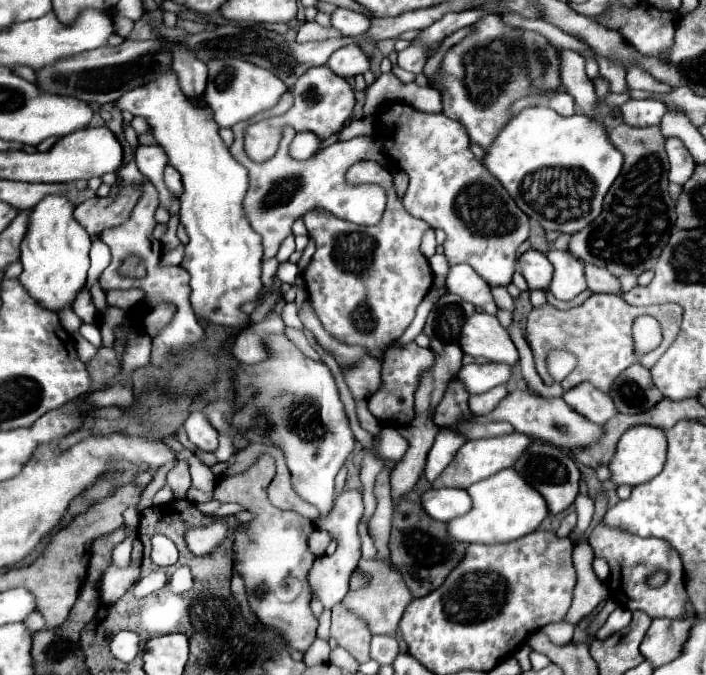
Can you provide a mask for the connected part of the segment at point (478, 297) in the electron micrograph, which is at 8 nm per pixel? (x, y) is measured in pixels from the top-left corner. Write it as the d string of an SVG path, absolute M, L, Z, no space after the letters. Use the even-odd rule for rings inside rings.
M451 265L445 285L449 293L461 295L465 301L471 301L475 307L481 307L489 315L497 315L497 305L493 301L489 285L469 265Z

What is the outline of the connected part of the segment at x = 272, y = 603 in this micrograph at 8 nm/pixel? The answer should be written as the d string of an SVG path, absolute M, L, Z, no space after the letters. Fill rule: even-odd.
M261 453L261 457L243 473L221 477L213 491L213 501L237 503L253 515L249 523L239 525L233 533L235 571L245 583L249 607L255 613L257 621L283 637L289 647L307 651L315 641L317 629L317 619L309 609L311 587L307 583L307 571L313 563L313 553L307 547L307 537L313 531L313 523L295 511L283 511L269 503L267 487L273 477L275 459L269 453Z

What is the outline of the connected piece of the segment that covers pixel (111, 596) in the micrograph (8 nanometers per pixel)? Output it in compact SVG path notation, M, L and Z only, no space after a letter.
M135 539L132 546L129 564L119 568L112 563L102 577L101 599L105 605L117 603L141 575L143 545L139 539Z

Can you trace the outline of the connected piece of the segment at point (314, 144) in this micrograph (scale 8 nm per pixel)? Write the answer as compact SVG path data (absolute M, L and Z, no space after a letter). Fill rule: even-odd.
M301 131L295 135L293 143L291 143L291 157L293 159L309 159L311 155L317 153L321 145L321 139L311 133L311 131Z

